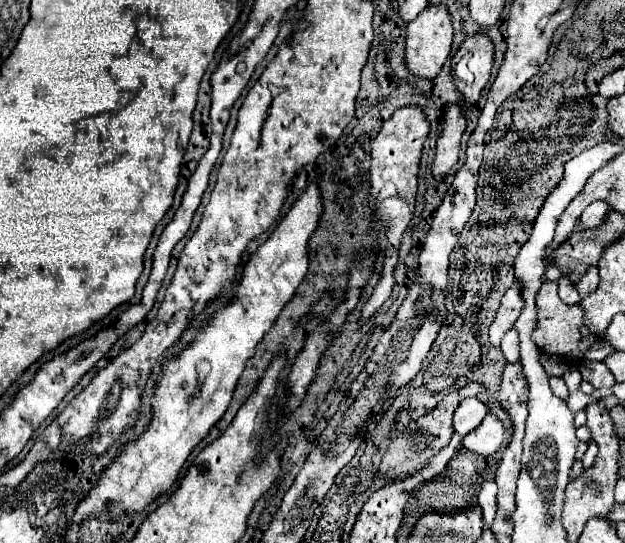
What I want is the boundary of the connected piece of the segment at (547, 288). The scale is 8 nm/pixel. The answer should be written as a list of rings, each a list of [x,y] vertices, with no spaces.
[[[546,280],[538,292],[536,310],[538,310],[538,328],[534,330],[534,342],[538,342],[538,348],[548,356],[560,356],[566,362],[584,360],[584,354],[590,350],[590,346],[594,346],[598,336],[586,328],[582,320],[580,304],[572,304],[572,306],[564,304],[558,296],[558,284]]]

